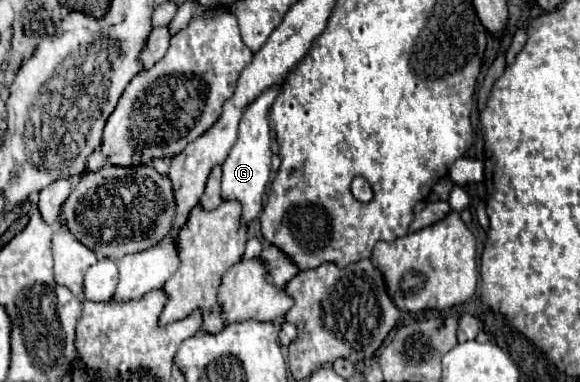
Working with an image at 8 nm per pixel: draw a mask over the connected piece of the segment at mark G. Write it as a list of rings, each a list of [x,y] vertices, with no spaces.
[[[269,88],[255,102],[251,102],[245,108],[241,124],[239,124],[239,138],[237,138],[235,146],[231,148],[227,160],[223,162],[221,198],[223,200],[239,200],[241,202],[241,206],[243,206],[243,210],[241,210],[241,222],[245,226],[251,224],[257,218],[257,214],[261,212],[261,208],[263,208],[263,194],[265,194],[265,188],[267,188],[267,182],[269,182],[269,174],[271,174],[271,128],[269,128],[269,112],[271,112],[271,104],[273,104],[277,92],[279,92],[279,88]]]

